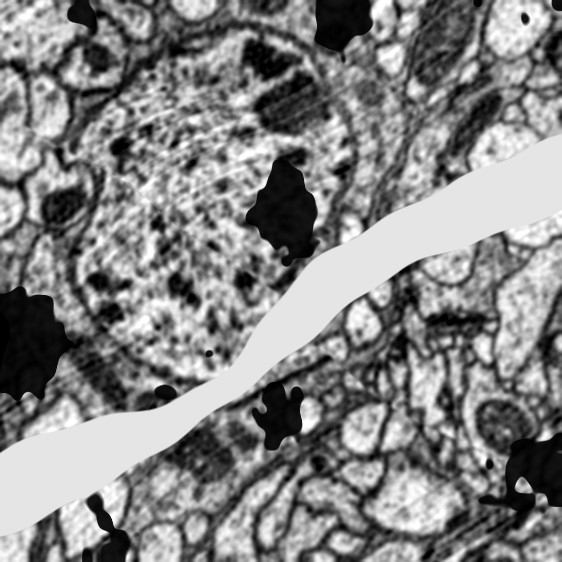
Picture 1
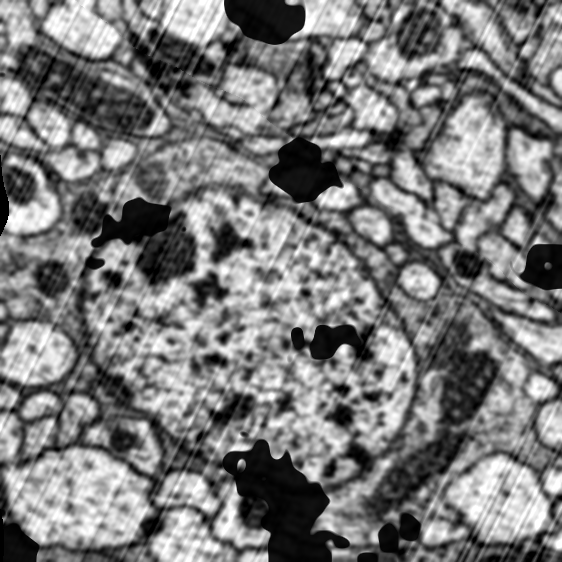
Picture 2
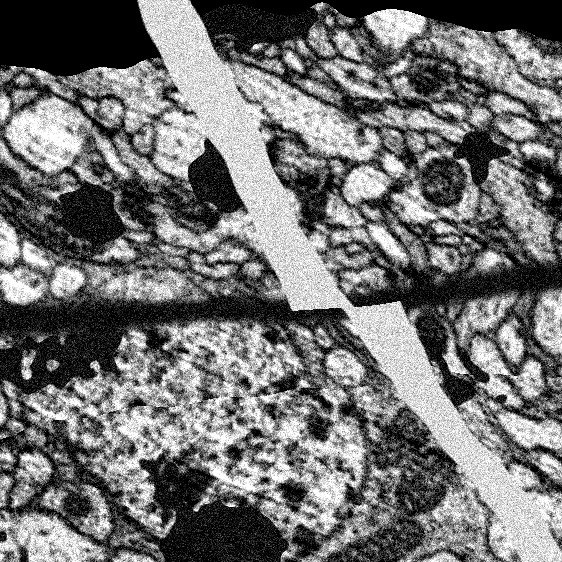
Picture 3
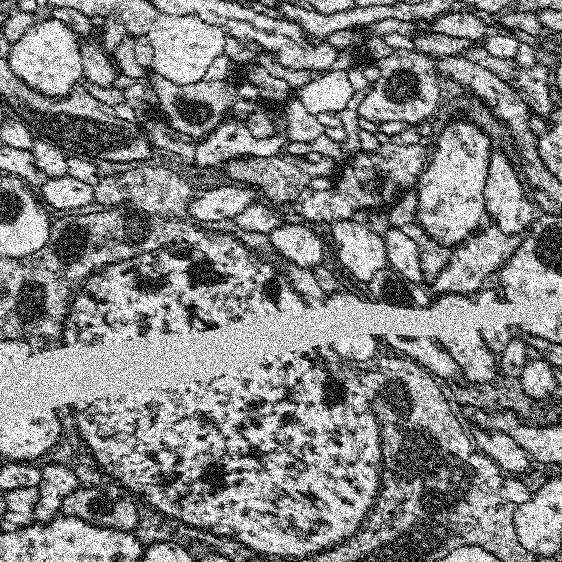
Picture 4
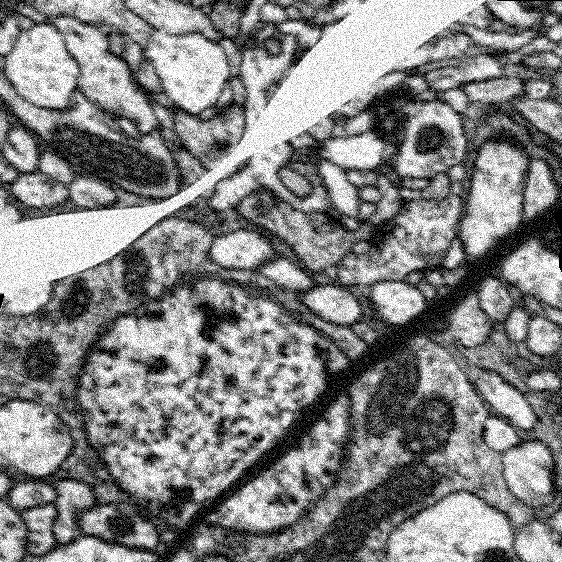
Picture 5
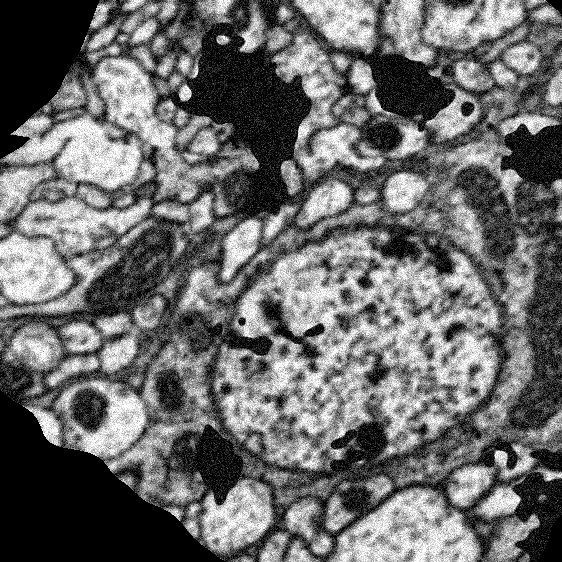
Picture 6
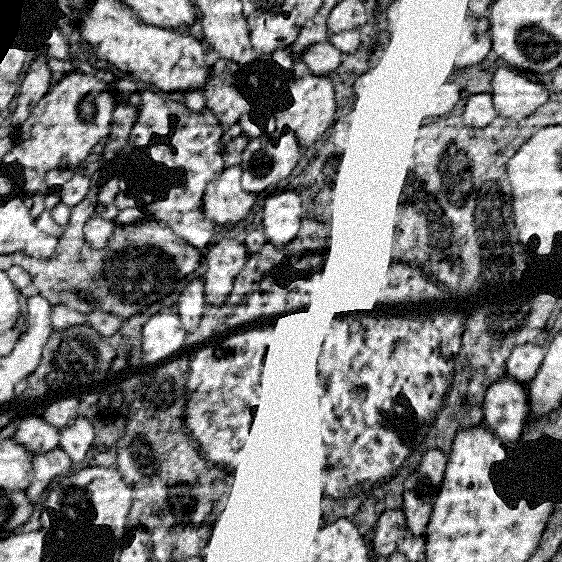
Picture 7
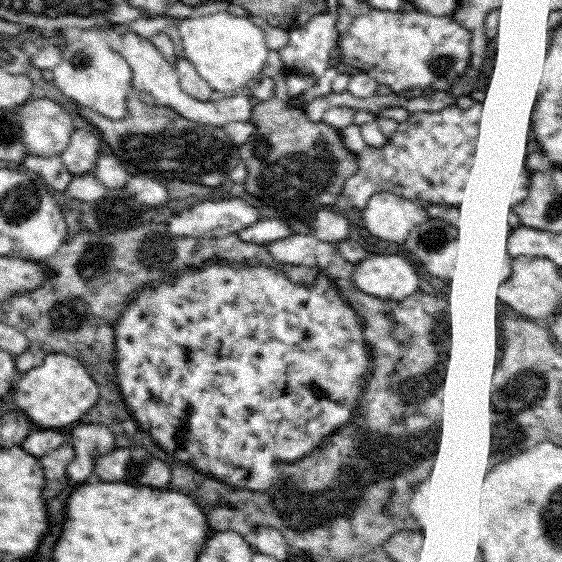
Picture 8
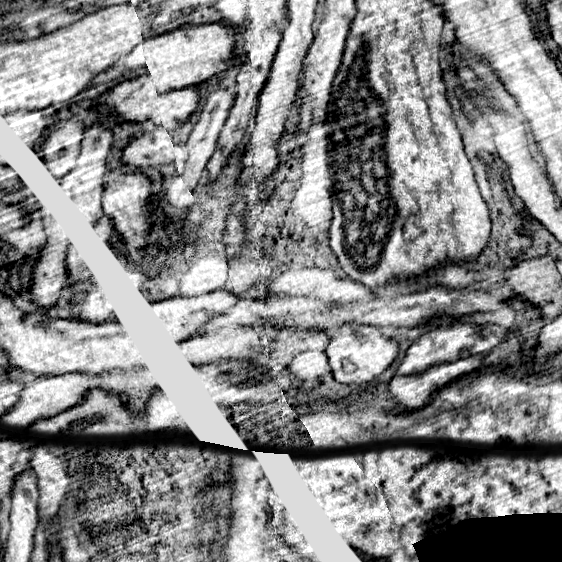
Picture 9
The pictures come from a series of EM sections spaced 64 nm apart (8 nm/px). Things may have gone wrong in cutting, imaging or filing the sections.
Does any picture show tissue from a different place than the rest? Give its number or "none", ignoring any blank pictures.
9

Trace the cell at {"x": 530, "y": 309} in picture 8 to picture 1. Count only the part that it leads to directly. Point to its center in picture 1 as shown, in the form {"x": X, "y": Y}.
{"x": 307, "y": 530}

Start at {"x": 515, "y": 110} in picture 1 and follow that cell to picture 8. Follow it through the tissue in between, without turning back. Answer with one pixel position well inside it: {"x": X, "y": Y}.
{"x": 190, "y": 81}

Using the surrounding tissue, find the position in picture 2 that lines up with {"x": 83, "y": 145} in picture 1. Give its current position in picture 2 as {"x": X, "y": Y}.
{"x": 210, "y": 453}

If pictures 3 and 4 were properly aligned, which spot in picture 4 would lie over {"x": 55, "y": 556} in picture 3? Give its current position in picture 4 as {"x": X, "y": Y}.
{"x": 76, "y": 558}

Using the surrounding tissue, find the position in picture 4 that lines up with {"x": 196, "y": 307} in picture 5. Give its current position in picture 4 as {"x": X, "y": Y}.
{"x": 193, "y": 268}

